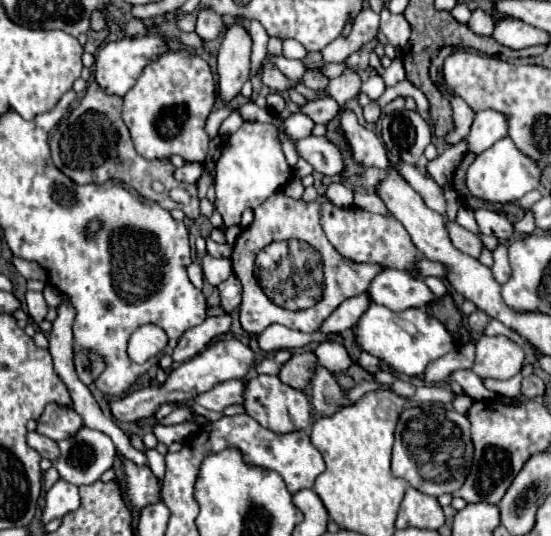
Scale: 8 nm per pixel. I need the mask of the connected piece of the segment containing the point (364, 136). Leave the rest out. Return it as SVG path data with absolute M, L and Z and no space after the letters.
M349 110L341 112L341 130L345 132L345 136L351 144L351 150L353 150L353 158L359 164L389 168L387 150L385 150L383 142L375 136L375 132L361 126L353 112L349 112Z

